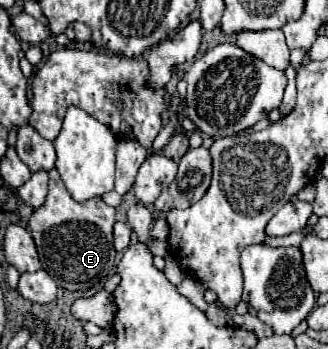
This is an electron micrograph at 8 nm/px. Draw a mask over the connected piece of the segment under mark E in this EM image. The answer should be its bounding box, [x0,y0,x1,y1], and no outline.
[29,169,115,291]

